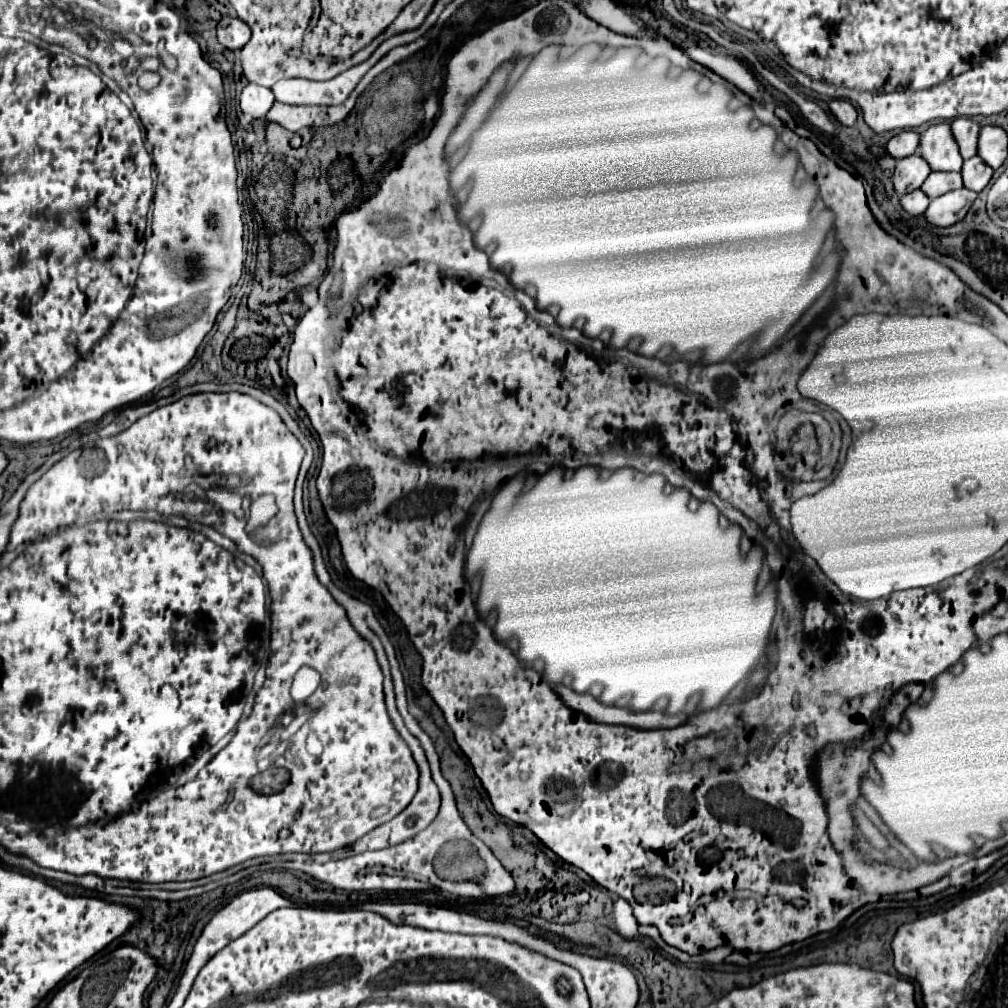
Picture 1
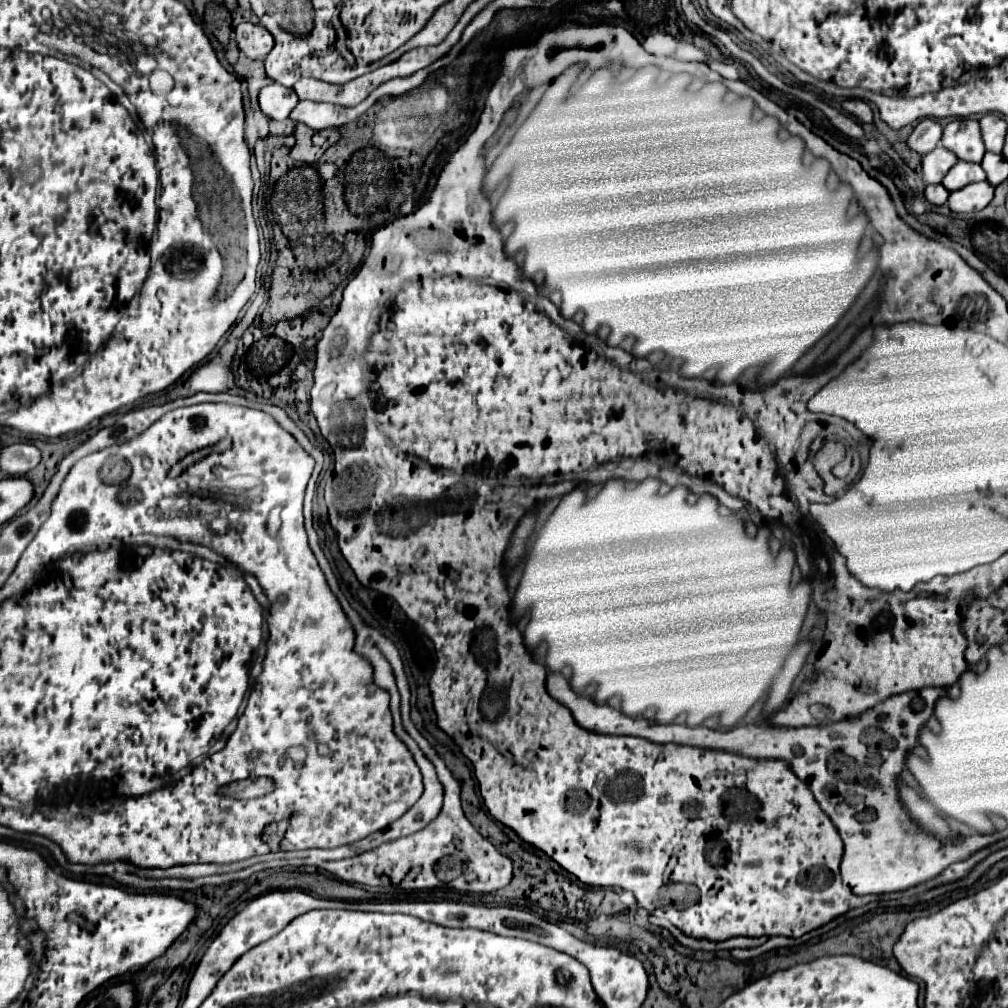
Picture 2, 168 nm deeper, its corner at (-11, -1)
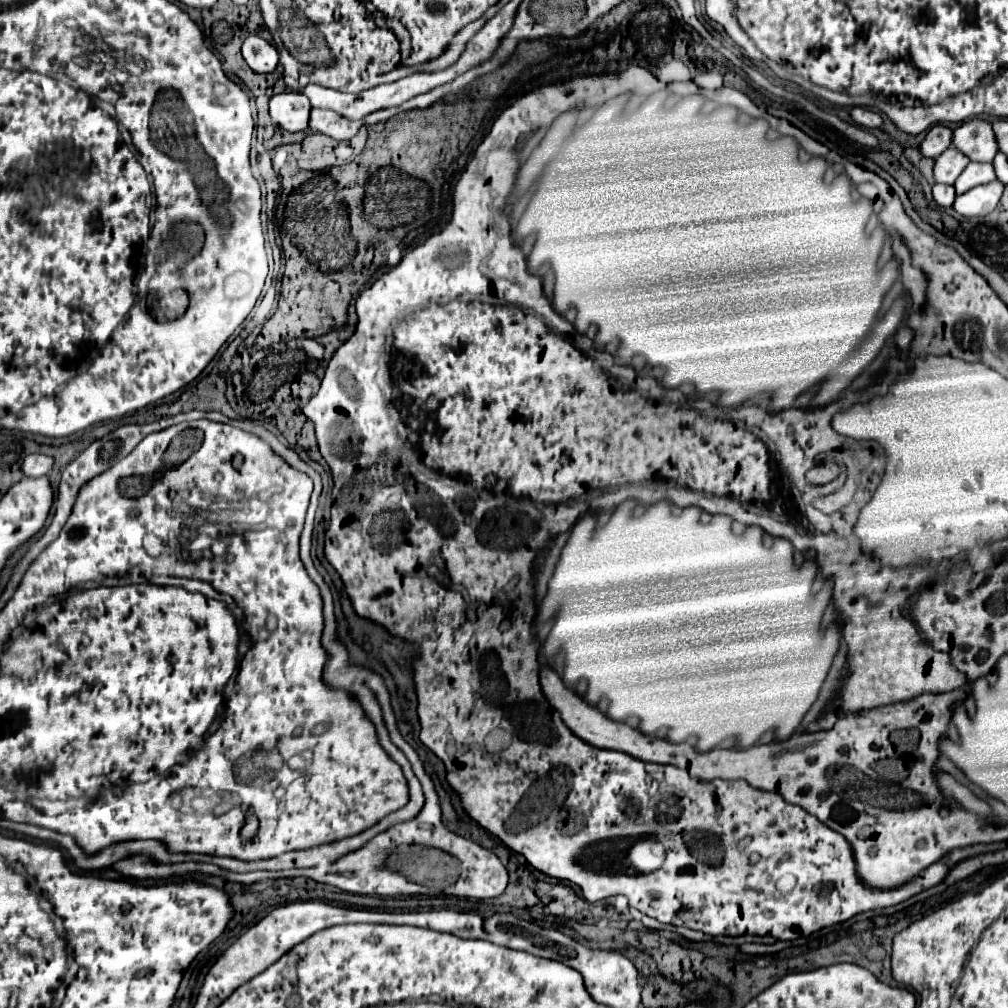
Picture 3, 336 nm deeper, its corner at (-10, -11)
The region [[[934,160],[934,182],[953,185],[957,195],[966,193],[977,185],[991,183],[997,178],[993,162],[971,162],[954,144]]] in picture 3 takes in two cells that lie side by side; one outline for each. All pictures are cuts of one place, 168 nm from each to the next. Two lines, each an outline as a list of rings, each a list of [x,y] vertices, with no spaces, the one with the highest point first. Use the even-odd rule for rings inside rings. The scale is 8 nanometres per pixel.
[[[954,144],[934,160],[933,180],[945,185],[953,185],[968,163],[971,163],[967,155],[958,151]]]
[[[972,161],[968,163],[966,169],[958,176],[953,186],[956,194],[966,193],[977,185],[984,185],[996,180],[997,175],[994,170],[993,162],[980,163]]]

